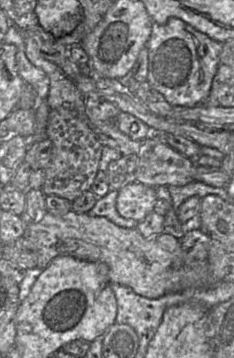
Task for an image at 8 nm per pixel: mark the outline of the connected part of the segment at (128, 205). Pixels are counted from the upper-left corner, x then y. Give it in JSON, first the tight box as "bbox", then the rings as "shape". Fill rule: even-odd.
{"bbox":[116,181,156,222],"shape":[[[129,181],[118,190],[116,209],[122,217],[140,222],[154,211],[156,200],[155,187]]]}

